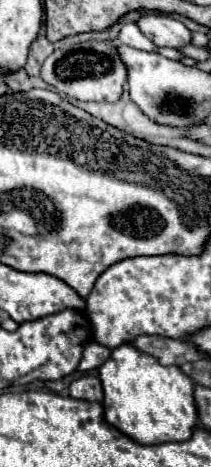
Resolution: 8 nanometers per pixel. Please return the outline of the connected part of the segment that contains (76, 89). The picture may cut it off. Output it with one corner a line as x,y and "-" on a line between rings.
85,41
71,51
53,51
41,67
41,77
79,101
119,101
127,85
127,67
111,41

